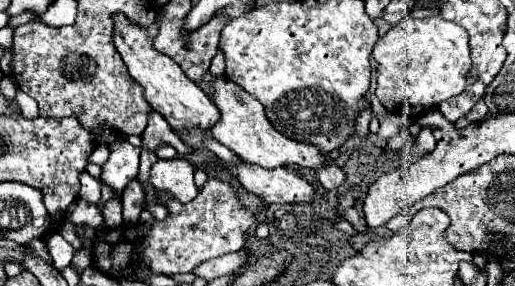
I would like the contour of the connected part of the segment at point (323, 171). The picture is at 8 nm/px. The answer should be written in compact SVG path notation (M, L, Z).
M325 165L325 167L317 169L317 179L325 189L335 189L335 187L343 185L345 173L337 165Z

